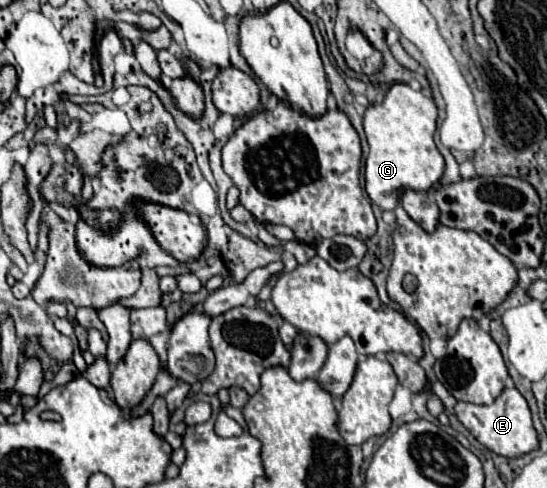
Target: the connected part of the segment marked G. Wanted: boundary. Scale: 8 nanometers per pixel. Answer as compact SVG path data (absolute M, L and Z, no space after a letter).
M394 84L380 106L368 106L364 112L364 132L370 146L366 158L366 192L370 200L382 210L394 210L400 204L400 198L406 190L428 192L444 174L444 158L436 150L434 132L436 132L438 108L432 98L424 96L418 90L412 90L408 84Z

